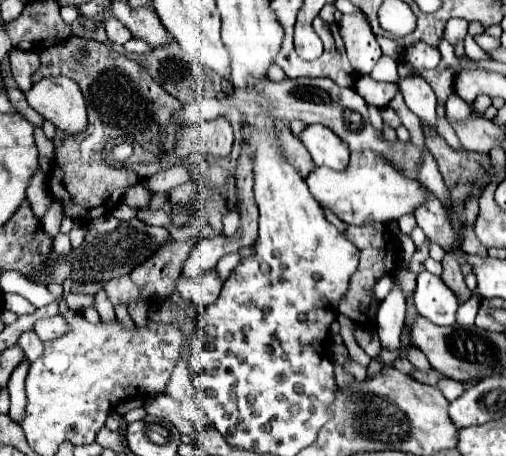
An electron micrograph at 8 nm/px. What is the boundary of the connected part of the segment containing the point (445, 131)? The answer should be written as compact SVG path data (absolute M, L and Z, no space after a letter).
M445 117L437 119L437 133L453 147L453 149L463 149L463 145L457 141L457 135L453 133L453 129L449 127L449 123L445 121Z

